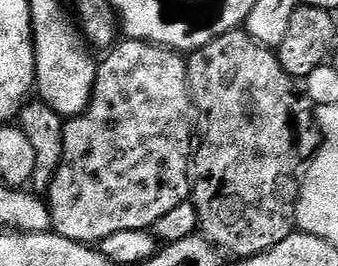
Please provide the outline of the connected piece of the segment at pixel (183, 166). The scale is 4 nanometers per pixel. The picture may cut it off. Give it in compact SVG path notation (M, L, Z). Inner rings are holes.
M123 39L104 57L107 58L100 60L95 70L95 86L89 107L80 117L70 118L63 126L61 167L57 169L57 175L51 180L51 186L45 195L47 209L51 213L51 229L65 235L65 239L73 239L90 246L109 239L109 235L117 235L119 231L154 230L159 219L186 202L193 188L193 150L197 145L197 114L195 101L191 98L187 57L184 54L163 45L154 45L151 41Z

